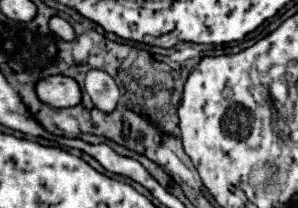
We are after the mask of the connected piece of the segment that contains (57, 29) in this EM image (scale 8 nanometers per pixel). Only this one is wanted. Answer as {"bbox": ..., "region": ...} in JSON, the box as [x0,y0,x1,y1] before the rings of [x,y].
{"bbox":[51,16,75,40],"region":[[[53,16],[53,18],[51,18],[51,30],[53,30],[59,38],[63,38],[63,40],[75,40],[75,30],[73,30],[73,26],[71,26],[67,20],[59,18],[59,16]]]}

